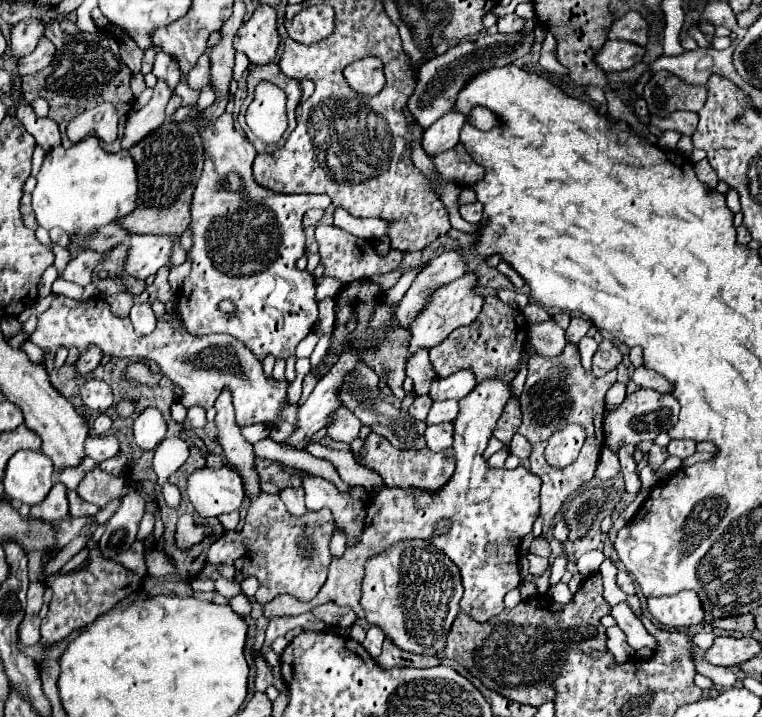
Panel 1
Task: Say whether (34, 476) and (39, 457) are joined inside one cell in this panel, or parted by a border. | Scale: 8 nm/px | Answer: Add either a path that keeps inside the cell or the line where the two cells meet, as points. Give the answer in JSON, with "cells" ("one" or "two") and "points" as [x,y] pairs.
{"cells":"one","points":[[33,467]]}

